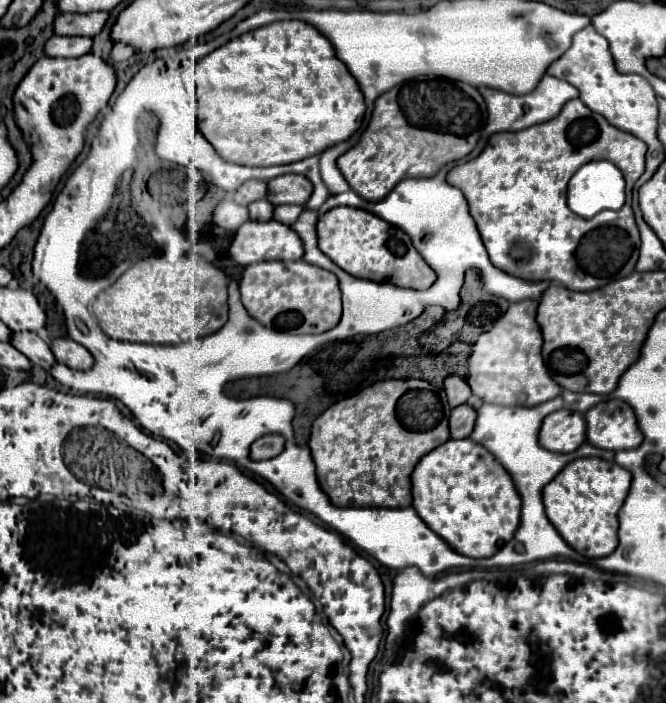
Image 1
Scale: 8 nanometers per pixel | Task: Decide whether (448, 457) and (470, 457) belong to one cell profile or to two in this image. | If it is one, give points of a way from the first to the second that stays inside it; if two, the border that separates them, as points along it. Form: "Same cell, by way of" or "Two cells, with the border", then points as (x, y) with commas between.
Same cell, by way of (464, 464)

